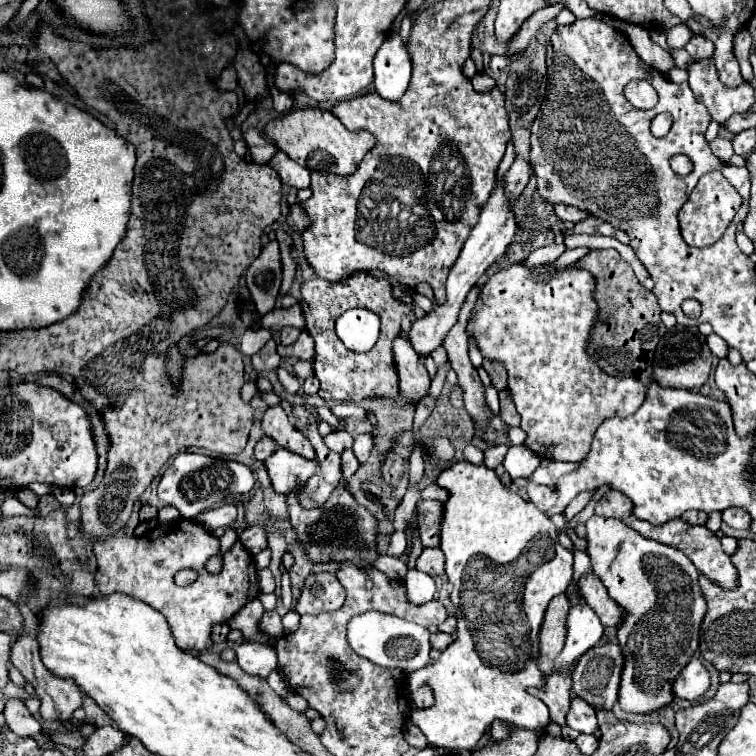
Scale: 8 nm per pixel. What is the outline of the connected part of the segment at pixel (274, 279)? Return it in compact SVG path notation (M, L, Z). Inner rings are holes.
M270 241L246 271L246 285L260 315L266 315L276 307L280 295L280 279L282 263L278 241Z

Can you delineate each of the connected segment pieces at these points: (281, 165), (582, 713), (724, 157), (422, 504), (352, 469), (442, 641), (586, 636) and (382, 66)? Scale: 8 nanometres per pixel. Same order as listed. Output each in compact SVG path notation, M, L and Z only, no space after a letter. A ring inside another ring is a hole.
M278 151L266 165L272 167L280 175L284 185L290 185L290 187L296 187L296 189L306 189L310 185L310 171L300 167L298 163L294 163L282 151Z
M572 697L572 705L568 709L566 725L580 731L580 733L594 733L598 729L596 725L596 709L592 709L588 703L584 703L580 697Z
M716 137L716 139L710 143L710 149L712 149L712 153L714 153L720 161L724 161L724 163L728 163L730 157L734 155L732 143L730 143L728 139L720 139L720 137Z
M418 501L416 503L416 523L418 523L418 537L424 547L438 547L440 543L440 501Z
M346 449L346 451L342 453L342 475L344 475L344 479L350 479L350 477L356 473L358 467L360 467L360 463L356 461L354 453L352 453L350 449Z
M434 633L430 637L430 645L432 645L434 653L442 653L450 643L452 643L452 635L450 633Z
M580 597L576 605L570 607L566 617L566 645L562 653L556 657L554 667L566 669L574 665L590 647L598 645L602 639L604 627L596 613L584 605L584 599Z
M390 31L390 35L380 45L374 57L374 87L376 91L394 101L404 95L410 81L410 57L408 49L398 31Z

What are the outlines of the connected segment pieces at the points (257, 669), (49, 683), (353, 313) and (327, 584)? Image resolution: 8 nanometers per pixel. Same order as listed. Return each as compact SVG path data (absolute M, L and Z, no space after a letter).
M244 641L236 649L236 661L246 673L260 677L268 677L274 669L278 669L276 651L264 643Z
M26 631L18 633L18 637L16 637L14 645L12 645L12 657L10 657L10 661L24 675L24 679L34 685L36 695L42 701L40 713L42 713L44 719L48 719L48 721L60 721L60 723L72 719L72 713L82 705L84 693L78 689L78 685L72 679L56 677L56 675L52 675L50 669L46 669L46 665L42 663L42 657L40 657L40 645L38 645L36 637L28 635Z
M348 309L336 319L338 339L352 351L370 351L378 339L380 319L368 309Z
M320 573L320 575L308 575L302 597L296 603L296 611L300 615L318 615L324 611L336 611L344 603L344 587L338 583L336 575L332 573Z

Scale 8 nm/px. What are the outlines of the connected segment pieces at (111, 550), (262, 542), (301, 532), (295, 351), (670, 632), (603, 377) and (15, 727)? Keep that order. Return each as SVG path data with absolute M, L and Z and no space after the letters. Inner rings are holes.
M176 519L152 529L150 537L116 535L96 541L94 555L98 559L98 571L94 579L102 595L124 593L160 611L170 625L176 645L182 651L196 653L210 647L212 625L222 621L226 623L240 607L260 595L256 563L244 545L238 541L232 551L222 555L220 573L208 573L206 561L218 553L220 541L214 537L214 533L190 519ZM184 567L196 569L200 577L188 587L178 587L174 583L174 575Z
M248 527L242 531L240 535L240 541L246 545L246 549L252 553L252 555L258 555L260 551L264 551L268 545L266 545L266 531L262 527Z
M338 487L332 491L330 499L318 507L318 509L302 509L296 507L296 513L290 515L290 523L292 527L298 531L298 543L304 545L308 559L314 563L322 563L322 561L364 561L370 563L378 557L378 549L376 549L376 519L370 515L370 511L366 511L362 505L356 503L354 495L346 489L346 487Z
M302 331L296 343L292 343L288 347L278 345L278 353L282 357L290 355L290 357L296 357L296 359L312 359L314 357L314 341L310 339L310 335L306 331Z
M592 515L586 521L586 553L592 563L592 573L600 577L604 583L608 595L624 609L626 617L622 619L622 625L618 627L618 643L624 651L626 663L622 671L620 681L620 693L618 703L624 711L630 713L650 713L656 711L670 701L674 701L674 695L670 691L672 681L680 673L680 669L686 667L690 657L698 651L696 637L700 631L700 621L706 611L706 603L700 595L698 587L698 571L692 565L692 561L680 553L674 547L644 539L640 533L630 529L618 519L604 519L600 515Z
M518 261L510 267L504 267L504 269L496 271L484 283L484 287L480 291L480 297L478 297L478 303L476 303L476 307L474 307L474 311L468 319L468 325L466 325L468 339L476 341L482 357L490 359L490 361L498 361L508 373L506 389L510 391L512 401L516 405L516 411L522 417L522 429L528 435L524 445L528 445L540 457L548 457L548 459L554 459L554 461L582 461L588 455L590 441L592 441L594 431L598 429L598 425L602 421L610 419L610 417L628 417L630 413L636 413L640 409L640 405L644 403L644 397L646 397L646 385L644 383L634 381L634 379L614 379L614 377L610 377L608 373L604 373L598 367L596 361L592 361L592 357L588 353L588 335L590 335L590 329L592 329L592 323L596 323L596 317L598 317L598 305L596 305L596 299L594 299L594 289L596 289L596 279L592 277L592 273L588 273L584 269L576 269L576 265L568 265L568 267L562 267L562 269L554 267L552 263L544 263L544 265L538 265L538 267L526 267L524 261Z
M8 699L4 707L4 717L8 727L22 737L32 737L42 731L40 723L32 717L32 713L26 709L22 699Z

